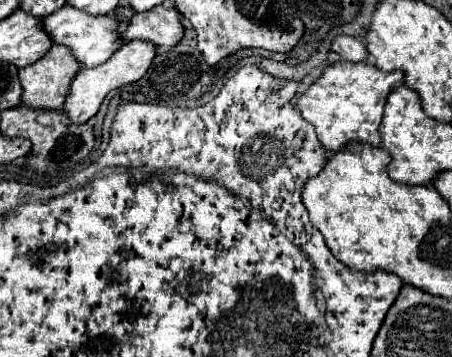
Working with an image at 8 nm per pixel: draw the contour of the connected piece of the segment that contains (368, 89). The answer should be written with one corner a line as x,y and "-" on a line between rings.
338,61
324,67
322,75
296,99
300,115
316,127
320,143
328,151
340,151
350,141
366,141
374,147
380,145
380,121
388,93
404,81
402,71
380,71
370,63

